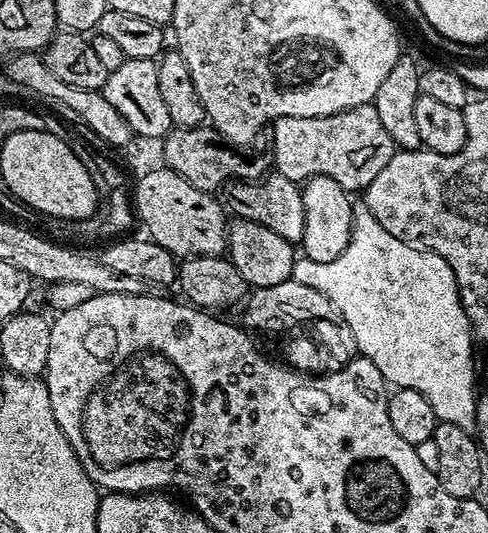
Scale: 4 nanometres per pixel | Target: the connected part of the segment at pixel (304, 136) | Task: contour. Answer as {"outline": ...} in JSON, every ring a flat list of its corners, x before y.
{"outline":[[375,103,363,104,351,108,348,112,339,112,318,118,278,118,270,125,272,132,272,156,274,168,279,175,297,182,303,182,315,176,329,176,334,178,350,194,359,193,368,188,374,178,378,178,380,171,394,158,397,146,394,138,390,138,386,126,382,126,382,118,378,118]]}

